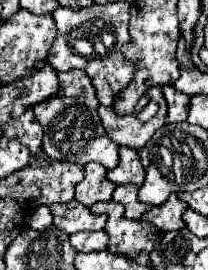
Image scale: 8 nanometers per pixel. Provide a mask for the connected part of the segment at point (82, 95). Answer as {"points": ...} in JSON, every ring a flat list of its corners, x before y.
{"points":[[71,69,69,73,59,71,57,79,59,79,59,93,51,97,51,101,33,107,37,121,45,131,43,151,55,161,73,161,77,165,87,165,95,161,101,163,107,171,111,171,119,163,119,155,117,155,119,147,107,137,99,121,97,115,99,101,93,83,89,81,87,73,79,69]]}

